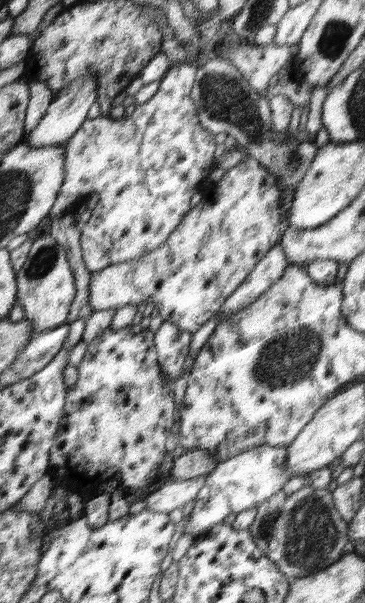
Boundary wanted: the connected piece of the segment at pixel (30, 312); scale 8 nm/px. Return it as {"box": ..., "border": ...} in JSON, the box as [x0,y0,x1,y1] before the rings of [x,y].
{"box":[17,234,76,332],"border":[[[50,234],[35,238],[28,251],[26,261],[17,271],[19,280],[18,303],[24,309],[25,319],[34,325],[34,331],[41,332],[56,328],[66,321],[70,303],[76,295],[72,269],[66,258],[66,251]]]}

